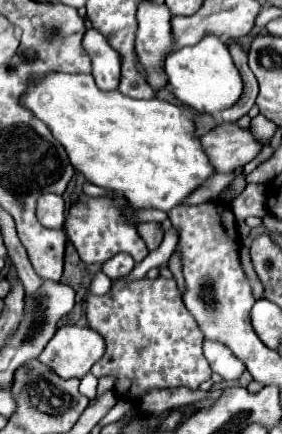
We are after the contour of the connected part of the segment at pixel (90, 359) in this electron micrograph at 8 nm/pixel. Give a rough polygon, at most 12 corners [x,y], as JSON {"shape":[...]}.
{"shape":[[61,326],[39,360],[61,378],[83,378],[105,340],[89,326]]}

